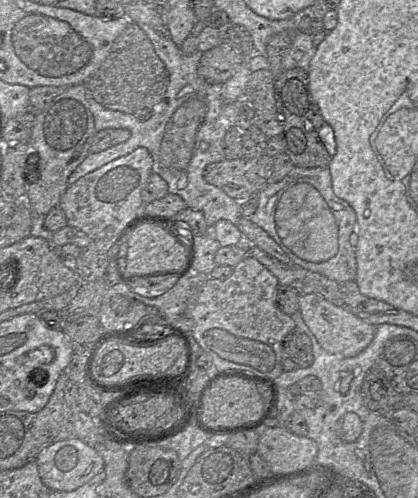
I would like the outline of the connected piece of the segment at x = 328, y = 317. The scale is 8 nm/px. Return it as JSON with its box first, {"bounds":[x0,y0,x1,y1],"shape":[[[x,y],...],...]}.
{"bounds":[299,294,376,357],"shape":[[[301,294],[299,296],[299,311],[319,344],[328,353],[353,357],[362,352],[374,338],[376,326],[331,303],[319,294]]]}

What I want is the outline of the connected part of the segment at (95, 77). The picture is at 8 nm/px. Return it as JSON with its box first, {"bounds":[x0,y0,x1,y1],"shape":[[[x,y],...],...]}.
{"bounds":[84,22,170,114],"shape":[[[129,22],[116,37],[99,68],[84,82],[92,99],[103,107],[126,114],[149,114],[163,99],[170,74],[154,47],[135,22]]]}

